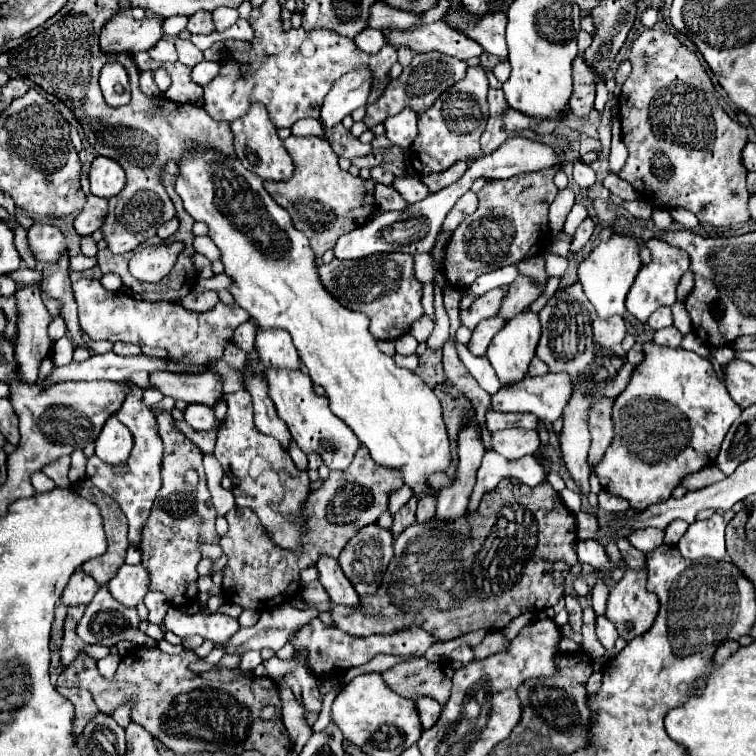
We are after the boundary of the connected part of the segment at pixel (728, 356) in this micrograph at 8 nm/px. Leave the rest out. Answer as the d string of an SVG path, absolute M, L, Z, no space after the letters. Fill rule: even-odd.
M717 347L717 349L711 349L713 357L721 363L721 365L727 365L729 361L735 359L735 351L731 347Z

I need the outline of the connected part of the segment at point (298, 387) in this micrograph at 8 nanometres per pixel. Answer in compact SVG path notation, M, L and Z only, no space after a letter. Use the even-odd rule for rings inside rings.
M265 369L263 375L267 381L269 397L277 409L277 415L287 423L299 449L305 455L317 453L329 469L343 471L351 463L355 451L359 449L359 441L353 435L353 431L339 417L331 413L329 399L315 395L311 377L299 369L295 371L293 369Z

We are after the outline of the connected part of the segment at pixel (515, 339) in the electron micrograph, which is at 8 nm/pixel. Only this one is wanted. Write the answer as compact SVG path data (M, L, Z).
M531 311L519 313L511 319L491 341L487 359L503 387L519 383L527 375L527 367L535 355L535 347L541 335L539 317Z

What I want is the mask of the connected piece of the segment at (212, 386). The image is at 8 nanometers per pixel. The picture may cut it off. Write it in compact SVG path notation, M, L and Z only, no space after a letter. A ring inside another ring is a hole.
M151 371L149 373L151 389L161 391L177 401L185 403L203 403L213 407L223 397L223 385L219 375L205 371L197 375L189 373L167 373L167 371Z

